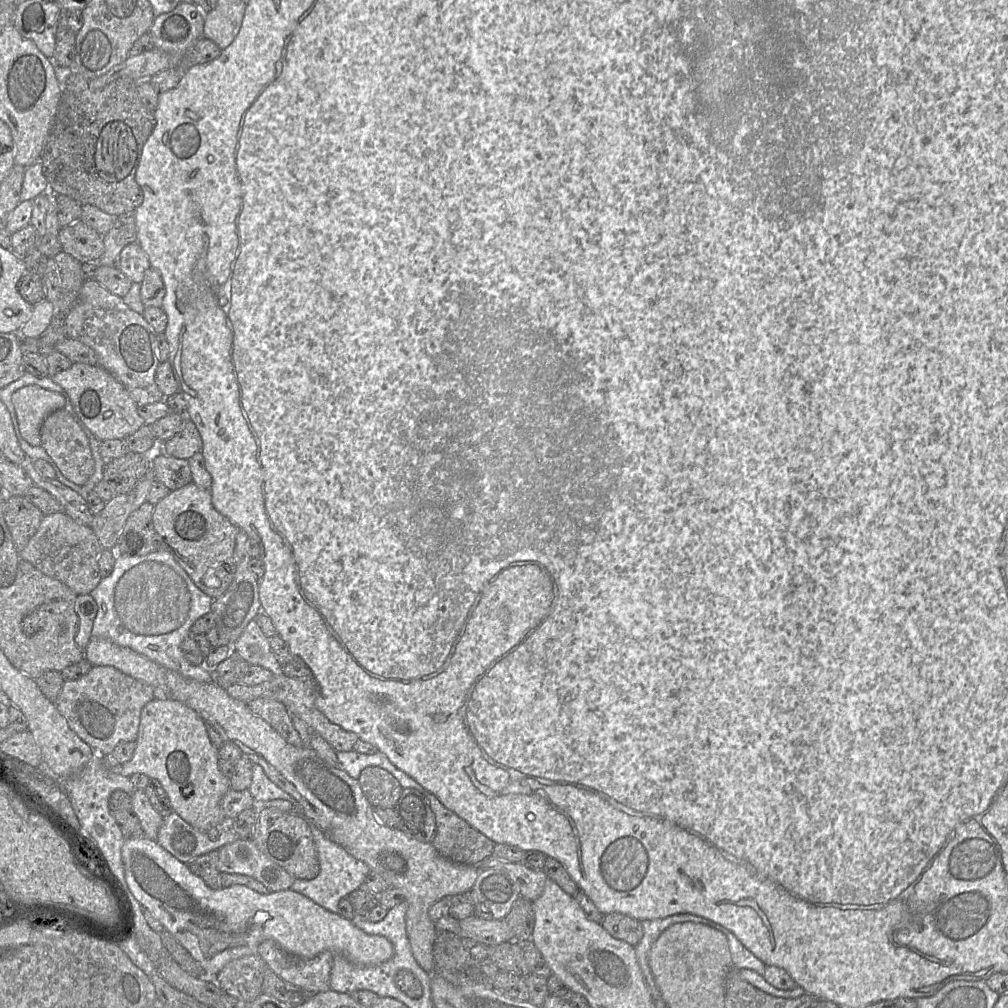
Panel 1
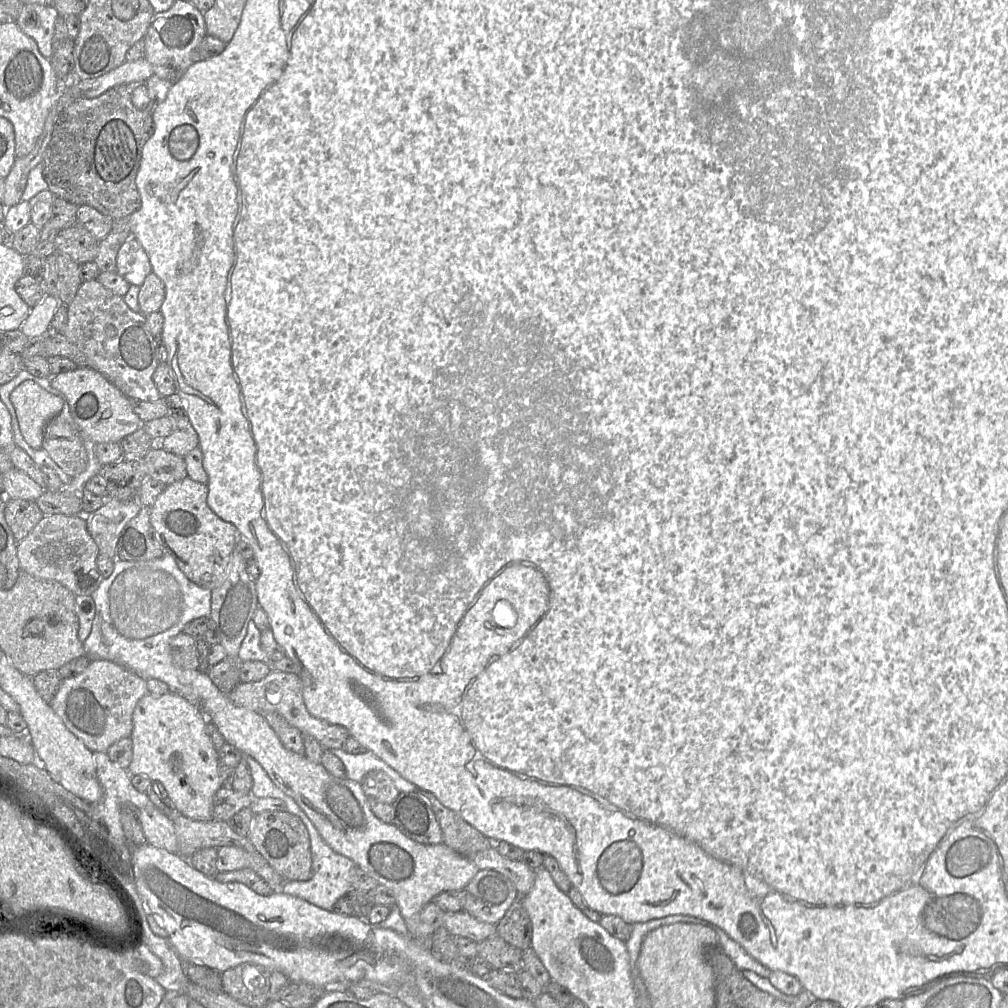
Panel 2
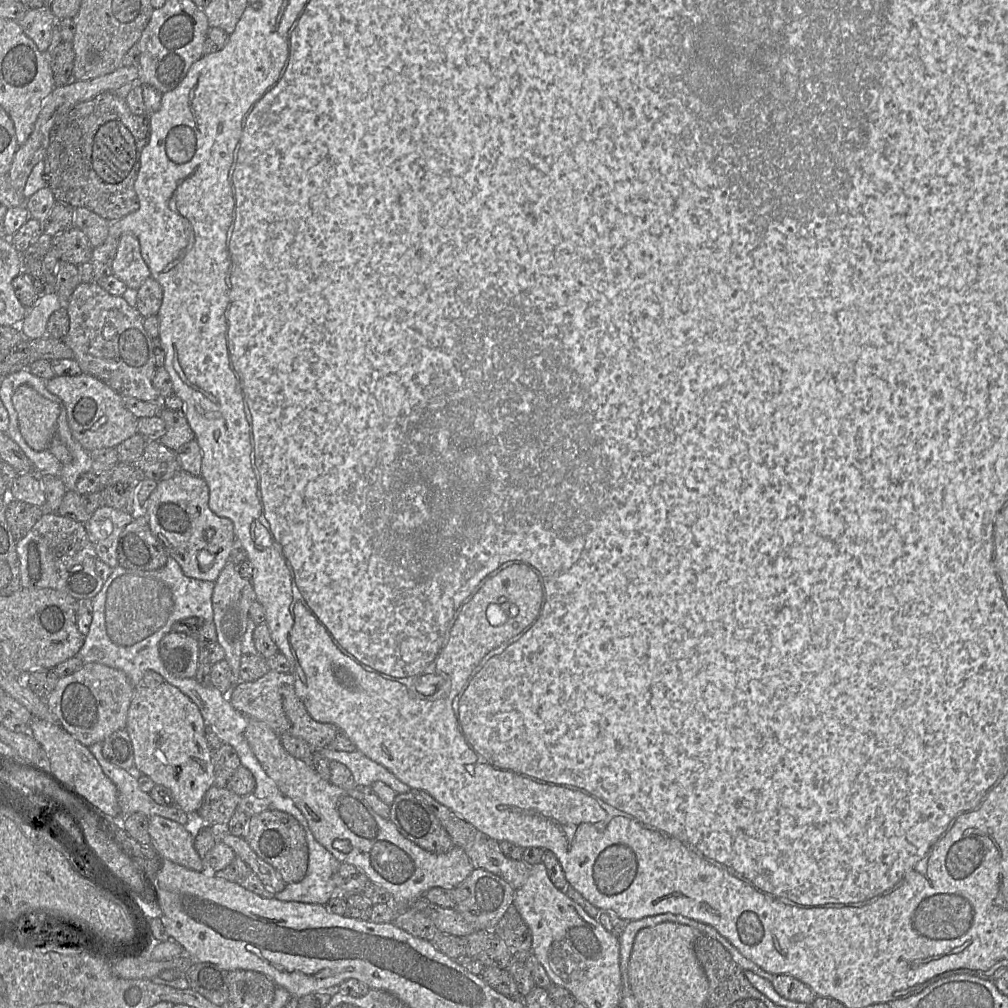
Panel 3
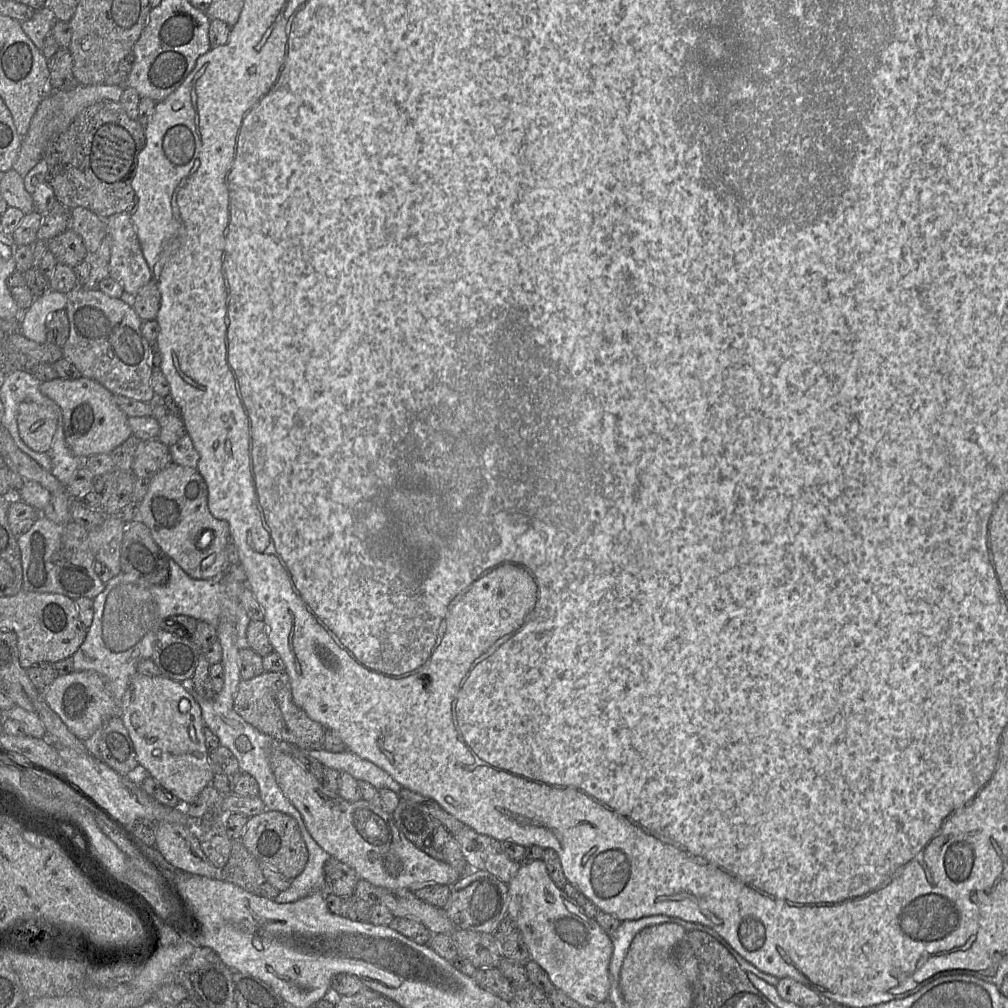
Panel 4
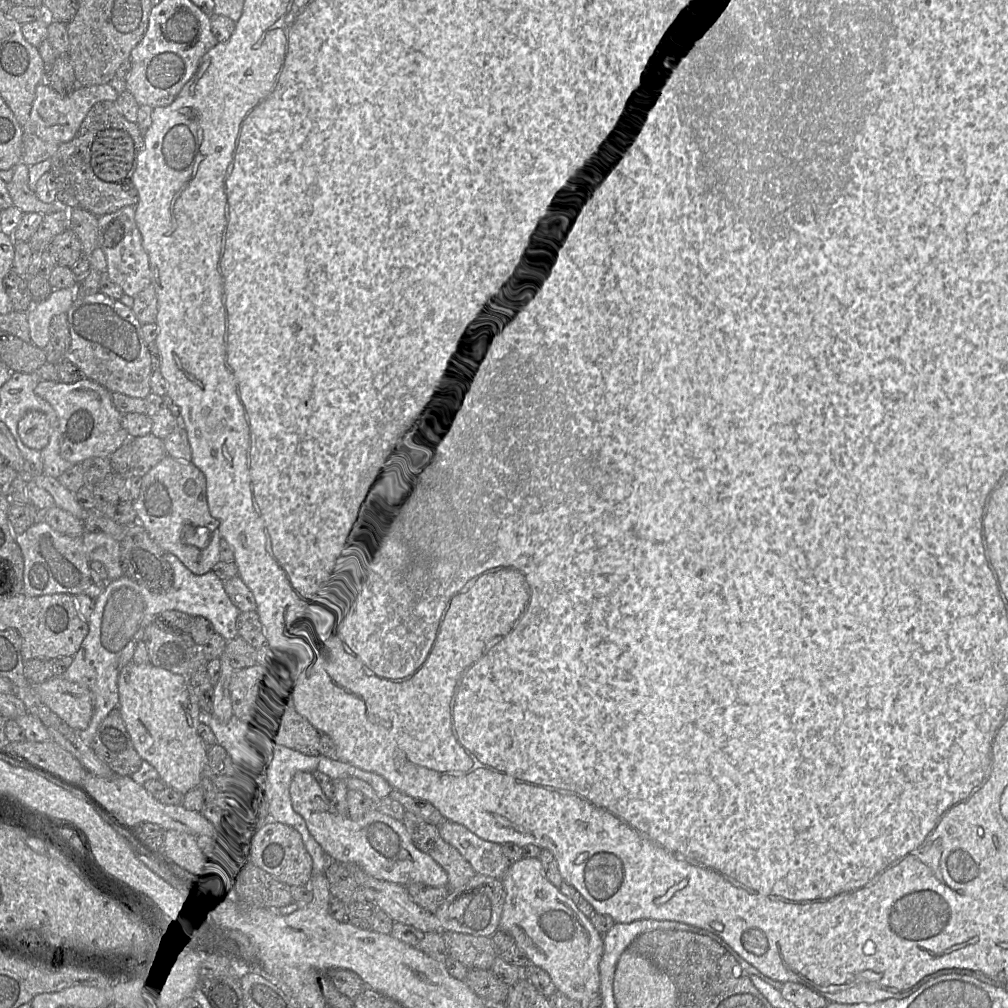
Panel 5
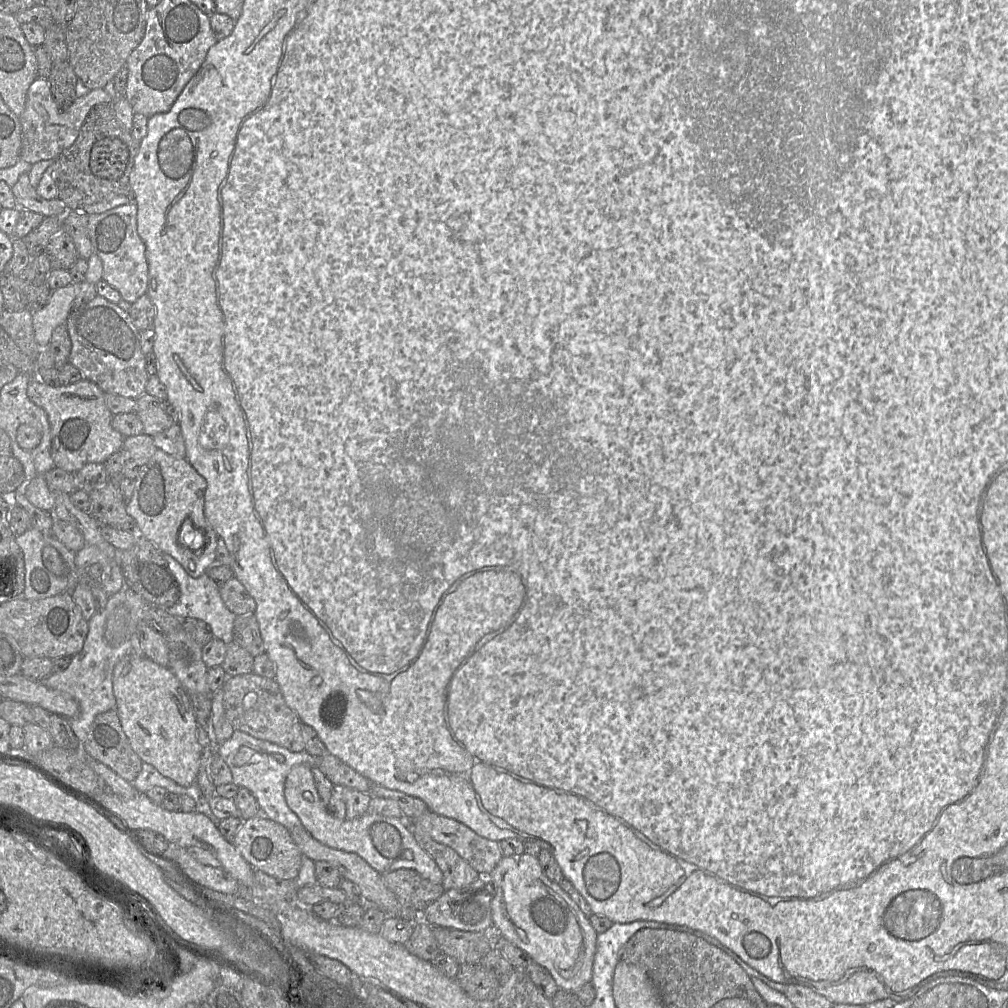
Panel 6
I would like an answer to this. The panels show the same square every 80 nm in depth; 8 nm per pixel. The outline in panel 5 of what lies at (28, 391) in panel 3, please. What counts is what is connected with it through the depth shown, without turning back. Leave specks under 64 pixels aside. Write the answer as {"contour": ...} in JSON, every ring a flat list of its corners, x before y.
{"contour":[[28,411,18,423,18,434,29,448,41,451,50,439,50,424,41,411]]}

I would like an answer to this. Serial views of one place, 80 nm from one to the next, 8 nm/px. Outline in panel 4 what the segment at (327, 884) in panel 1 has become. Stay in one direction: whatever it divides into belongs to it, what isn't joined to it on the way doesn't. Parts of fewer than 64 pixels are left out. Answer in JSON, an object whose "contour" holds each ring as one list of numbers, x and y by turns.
{"contour":[[306,827,301,834,308,850,308,862,304,871,291,880,290,887,277,895,274,899,277,903,295,902,314,892,325,891,324,865,331,856,317,844]]}

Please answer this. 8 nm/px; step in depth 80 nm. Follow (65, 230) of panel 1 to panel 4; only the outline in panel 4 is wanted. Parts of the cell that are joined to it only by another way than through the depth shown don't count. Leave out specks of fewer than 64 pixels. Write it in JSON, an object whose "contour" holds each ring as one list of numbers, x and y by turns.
{"contour":[[72,229,57,235,48,241,48,251,51,252,58,264,74,268,82,261,89,259,82,237]]}

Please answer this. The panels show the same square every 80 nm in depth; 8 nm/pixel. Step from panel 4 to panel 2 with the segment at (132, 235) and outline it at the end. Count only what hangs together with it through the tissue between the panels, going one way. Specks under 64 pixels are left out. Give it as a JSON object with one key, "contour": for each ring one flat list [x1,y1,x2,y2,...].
{"contour":[[130,237,119,249,116,272,130,285,139,287,152,272,150,260,136,238]]}

